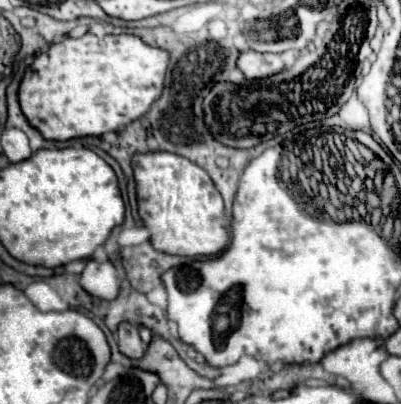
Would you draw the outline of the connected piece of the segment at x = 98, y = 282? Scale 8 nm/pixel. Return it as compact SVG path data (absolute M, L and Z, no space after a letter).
M87 260L81 272L81 286L95 298L113 300L119 294L119 278L115 266L107 262Z

